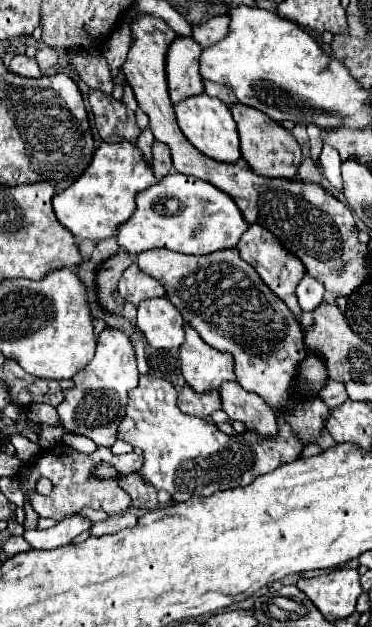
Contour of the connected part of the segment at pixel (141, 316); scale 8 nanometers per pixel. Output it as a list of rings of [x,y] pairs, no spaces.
[[[150,298],[138,304],[136,326],[152,348],[168,350],[184,342],[184,318],[168,298]]]

